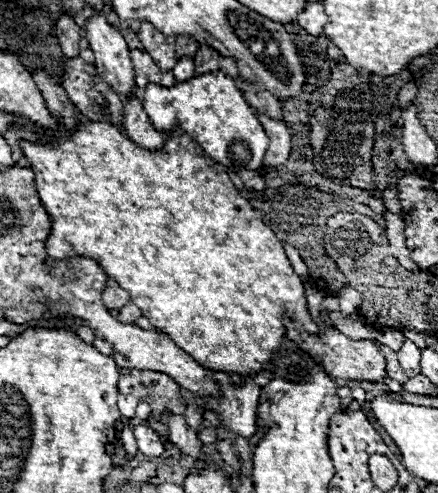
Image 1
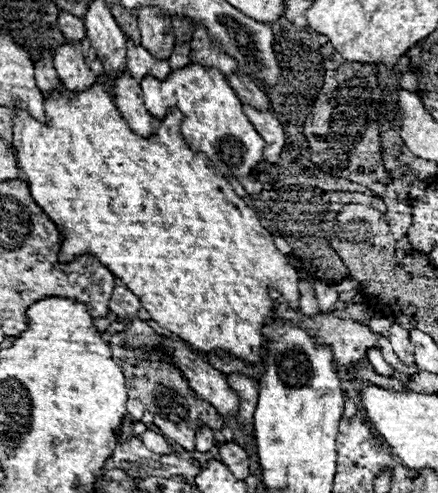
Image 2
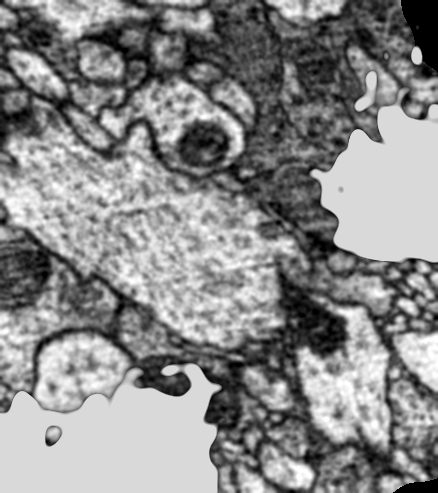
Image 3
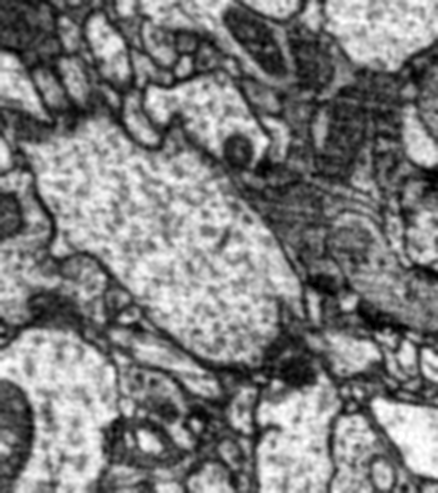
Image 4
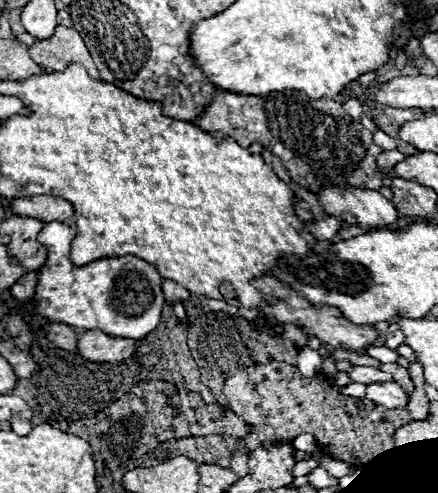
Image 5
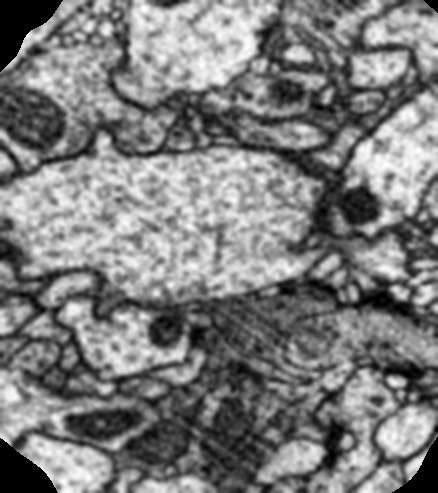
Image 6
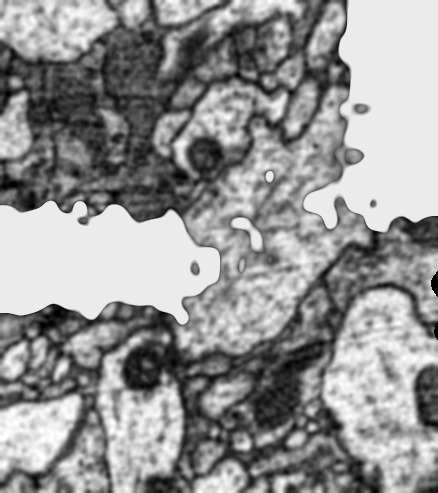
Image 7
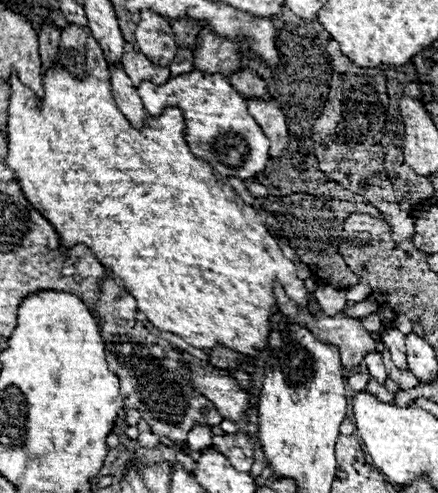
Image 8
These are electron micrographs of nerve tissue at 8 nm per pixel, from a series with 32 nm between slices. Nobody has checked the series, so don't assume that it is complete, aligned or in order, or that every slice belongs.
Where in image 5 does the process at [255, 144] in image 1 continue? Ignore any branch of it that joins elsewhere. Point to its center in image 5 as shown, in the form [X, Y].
[123, 295]

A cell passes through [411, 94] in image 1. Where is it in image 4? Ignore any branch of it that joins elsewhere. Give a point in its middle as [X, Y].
[409, 93]

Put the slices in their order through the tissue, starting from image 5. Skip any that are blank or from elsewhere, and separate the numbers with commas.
5, 3, 8, 7, 2, 6, 4, 1

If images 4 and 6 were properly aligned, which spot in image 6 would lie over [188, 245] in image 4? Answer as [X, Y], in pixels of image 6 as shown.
[194, 227]

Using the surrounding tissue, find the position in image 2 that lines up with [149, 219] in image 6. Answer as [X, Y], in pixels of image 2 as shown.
[153, 219]

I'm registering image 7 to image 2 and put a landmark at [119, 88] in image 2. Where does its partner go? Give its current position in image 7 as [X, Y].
[311, 94]

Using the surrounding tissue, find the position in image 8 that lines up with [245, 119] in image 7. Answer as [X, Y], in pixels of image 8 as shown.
[186, 113]

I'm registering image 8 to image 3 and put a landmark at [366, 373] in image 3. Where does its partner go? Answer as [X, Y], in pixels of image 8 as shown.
[322, 418]

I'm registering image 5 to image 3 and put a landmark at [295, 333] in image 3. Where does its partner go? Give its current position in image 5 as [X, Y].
[326, 255]

